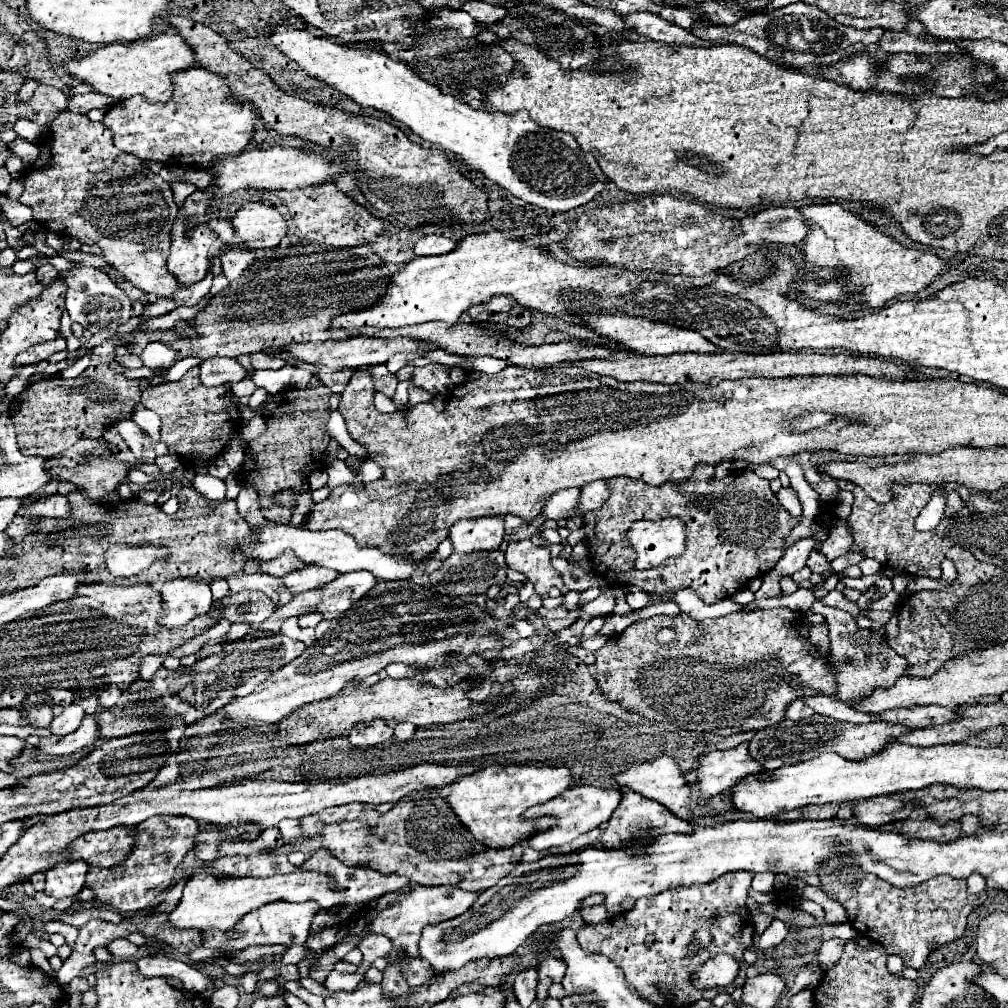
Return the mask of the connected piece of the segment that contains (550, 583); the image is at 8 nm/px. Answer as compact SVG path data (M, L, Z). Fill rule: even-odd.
M532 541L510 543L506 549L506 563L510 569L524 573L538 595L546 595L550 587L562 587L562 577L550 565L550 551L536 547Z

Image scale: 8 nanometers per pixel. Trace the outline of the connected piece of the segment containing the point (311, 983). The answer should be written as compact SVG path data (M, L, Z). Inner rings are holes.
M310 977L301 978L300 983L302 987L310 991L312 994L321 996L323 998L328 997L328 995L331 993L323 984L318 983Z

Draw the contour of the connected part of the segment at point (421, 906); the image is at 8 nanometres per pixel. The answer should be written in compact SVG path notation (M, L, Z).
M416 885L416 889L406 899L390 905L388 909L384 909L382 913L378 913L374 917L374 921L370 923L370 929L374 933L380 933L380 935L390 937L392 943L394 943L394 949L390 951L388 959L394 957L400 949L410 955L410 965L404 969L404 977L406 977L406 981L408 981L410 987L422 985L422 983L426 983L432 977L432 971L428 967L428 963L418 959L418 941L420 941L422 927L428 925L428 923L440 923L440 921L446 921L446 919L452 919L452 917L462 915L476 901L476 897L478 897L478 893L456 889L456 887L448 887L448 885L444 885L444 887Z

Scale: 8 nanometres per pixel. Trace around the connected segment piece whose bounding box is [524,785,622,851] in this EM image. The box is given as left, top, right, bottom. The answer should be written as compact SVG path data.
M576 785L568 791L564 791L562 795L558 795L556 799L550 799L548 803L544 805L536 805L536 807L530 807L524 817L540 817L540 815L552 815L556 817L556 825L548 827L548 829L540 829L536 831L528 843L538 849L538 851L544 851L544 849L550 849L550 847L560 847L560 845L566 845L570 843L572 839L576 839L578 835L582 833L588 833L590 829L606 823L612 815L612 811L618 807L622 799L622 791L620 789L602 789L602 787L592 787L592 785Z

